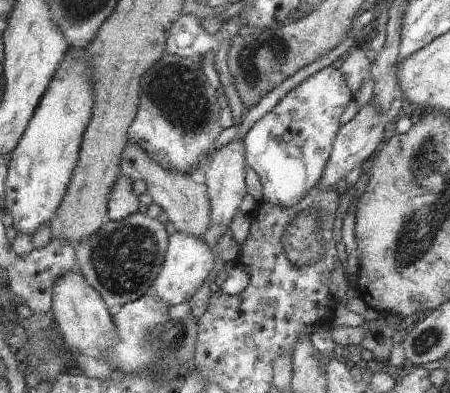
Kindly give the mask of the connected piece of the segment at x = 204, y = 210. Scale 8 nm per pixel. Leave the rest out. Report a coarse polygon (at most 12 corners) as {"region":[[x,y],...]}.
{"region":[[135,144],[122,176],[146,182],[172,230],[205,236],[211,198],[205,183],[165,170]]}

